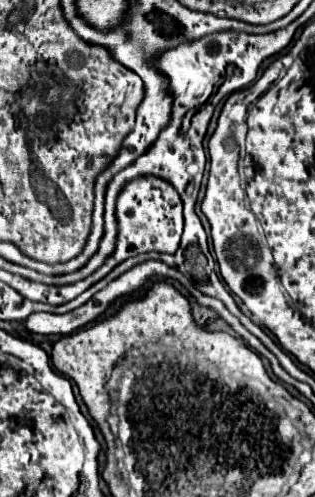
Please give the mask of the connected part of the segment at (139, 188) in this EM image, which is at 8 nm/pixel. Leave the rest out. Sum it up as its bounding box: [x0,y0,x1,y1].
[75,176,184,288]

